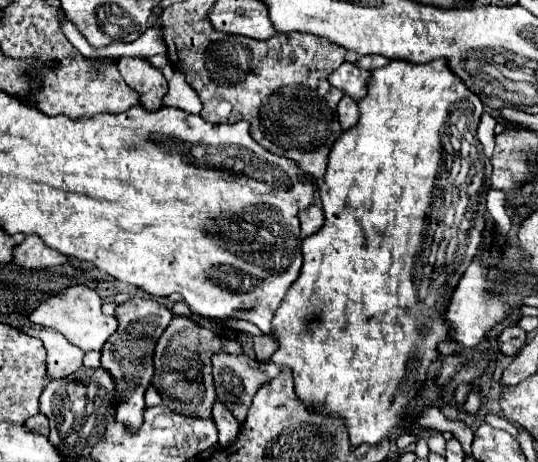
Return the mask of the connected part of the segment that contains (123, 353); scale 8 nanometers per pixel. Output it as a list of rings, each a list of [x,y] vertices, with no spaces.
[[[130,298],[124,304],[116,308],[116,318],[120,322],[118,330],[114,336],[108,338],[108,342],[102,348],[102,366],[114,376],[116,380],[116,398],[118,398],[118,408],[116,408],[116,420],[124,424],[130,432],[136,432],[144,420],[144,392],[152,382],[154,374],[154,346],[168,322],[172,320],[172,310],[150,298]]]

